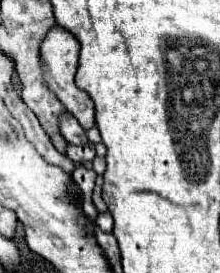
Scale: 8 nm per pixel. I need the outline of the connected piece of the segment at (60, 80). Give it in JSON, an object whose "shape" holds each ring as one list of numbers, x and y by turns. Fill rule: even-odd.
{"shape":[[54,27,52,31,48,31,48,35,46,35,44,43,42,43,42,51,40,53,42,53,42,71,44,71,48,87,56,93,56,97,66,107,66,111,70,111,78,119,78,123,80,123,80,127,84,131,92,129,92,125,94,125,94,121,92,121,92,117,94,117,94,103,74,83,74,75,76,75,76,69,78,69,78,53,80,53,78,39,70,31,66,31,62,27]]}

